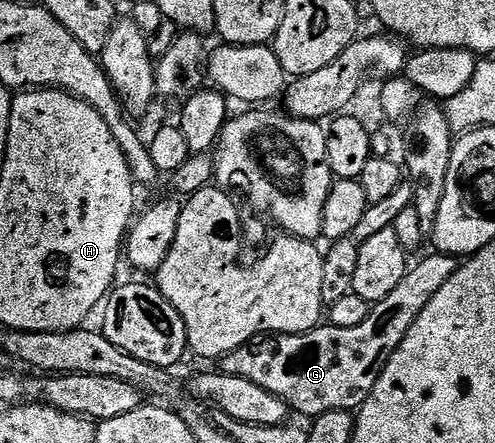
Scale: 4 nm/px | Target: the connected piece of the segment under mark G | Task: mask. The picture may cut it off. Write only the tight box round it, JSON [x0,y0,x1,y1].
[222,252,460,420]

